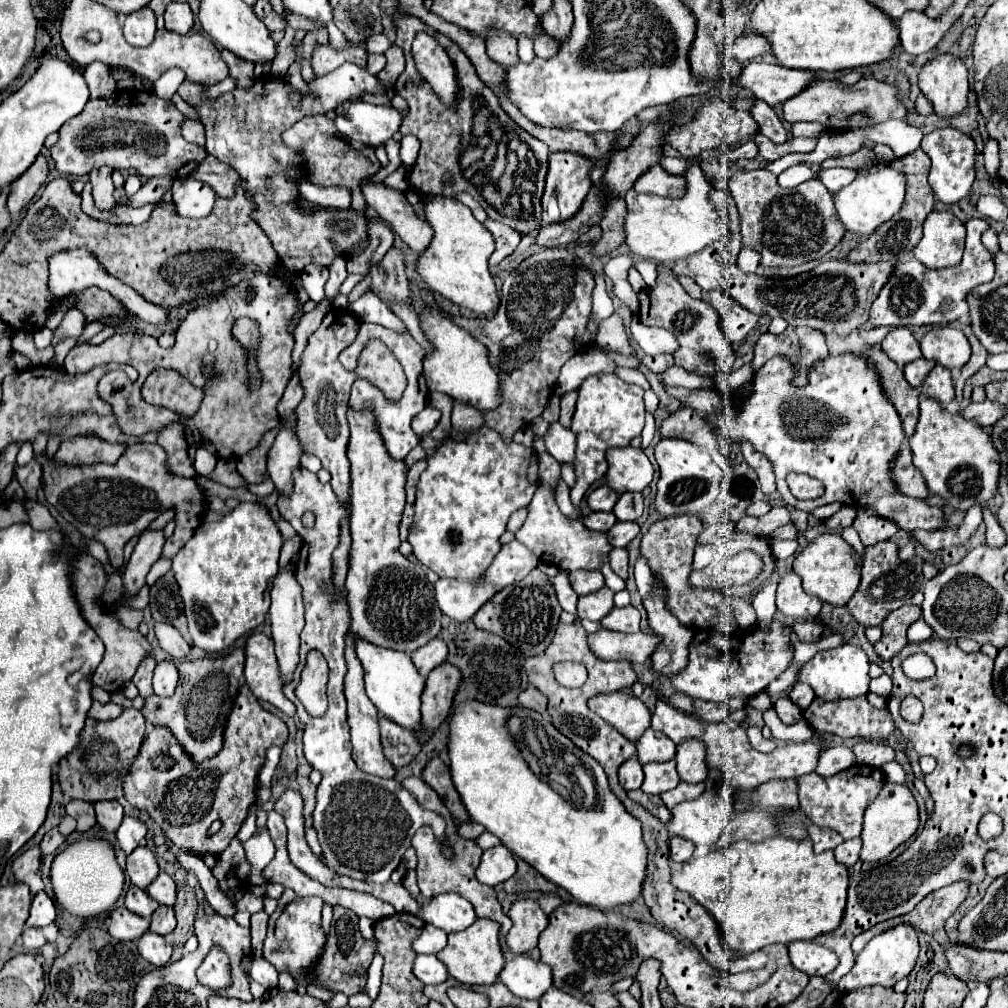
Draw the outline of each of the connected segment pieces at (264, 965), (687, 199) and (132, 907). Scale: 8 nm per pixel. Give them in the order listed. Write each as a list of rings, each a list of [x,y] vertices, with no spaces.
[[[256,958],[252,962],[250,976],[258,984],[262,984],[264,988],[276,988],[278,986],[278,970],[270,962],[266,962],[264,958]]]
[[[694,164],[682,175],[688,180],[688,190],[678,200],[668,200],[654,194],[638,194],[634,190],[628,190],[624,196],[628,204],[628,216],[624,222],[626,244],[630,246],[632,254],[658,262],[682,260],[698,254],[728,234],[728,222],[720,216],[714,202],[710,200],[712,186],[706,182],[700,166]]]
[[[130,886],[128,892],[126,892],[126,898],[124,898],[124,904],[130,912],[138,914],[138,916],[152,916],[152,912],[158,908],[158,902],[152,900],[146,890],[142,888],[136,888],[136,886]]]

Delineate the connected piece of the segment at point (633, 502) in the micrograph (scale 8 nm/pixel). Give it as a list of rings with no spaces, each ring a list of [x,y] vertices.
[[[624,492],[620,494],[612,512],[618,521],[635,521],[642,516],[642,502],[644,498],[640,492]]]

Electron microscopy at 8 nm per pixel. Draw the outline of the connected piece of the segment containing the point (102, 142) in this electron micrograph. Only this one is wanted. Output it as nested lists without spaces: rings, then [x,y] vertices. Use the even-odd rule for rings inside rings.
[[[114,90],[108,98],[90,100],[76,118],[64,122],[58,142],[50,148],[50,156],[58,172],[72,176],[84,176],[94,168],[110,166],[114,170],[134,170],[142,178],[172,178],[186,164],[198,164],[206,158],[204,146],[184,140],[184,120],[188,118],[170,100],[162,100],[154,92]]]

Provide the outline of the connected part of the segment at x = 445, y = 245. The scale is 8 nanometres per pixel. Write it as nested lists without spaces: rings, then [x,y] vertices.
[[[434,196],[426,204],[426,220],[434,228],[434,238],[428,250],[418,260],[418,272],[430,290],[440,292],[444,298],[474,310],[478,314],[494,314],[500,296],[488,268],[488,258],[494,252],[492,234],[480,224],[472,212],[454,198]]]

